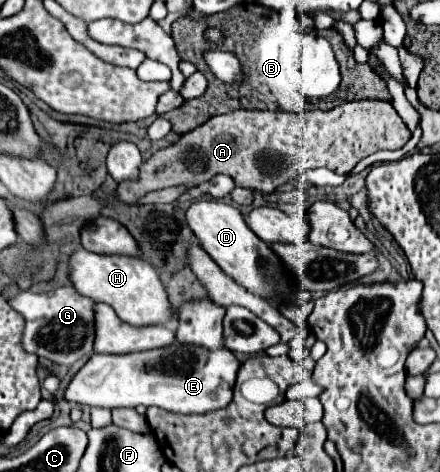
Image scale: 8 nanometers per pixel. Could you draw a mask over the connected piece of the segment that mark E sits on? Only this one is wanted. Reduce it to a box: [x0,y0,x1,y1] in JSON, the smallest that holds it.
[64,341,240,415]

